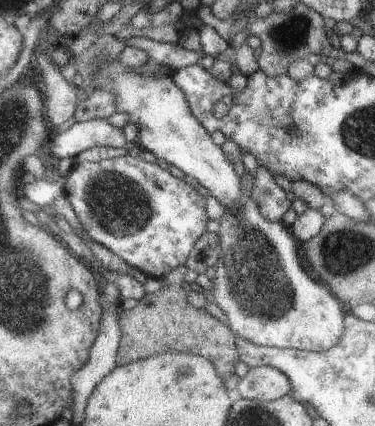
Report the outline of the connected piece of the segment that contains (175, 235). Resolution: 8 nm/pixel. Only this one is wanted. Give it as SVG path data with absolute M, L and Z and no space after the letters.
M123 155L120 157L103 159L100 161L87 161L87 162L78 162L73 164L70 171L64 178L64 185L62 190L63 196L67 198L67 202L71 205L81 228L89 235L91 240L101 244L103 248L107 248L118 256L129 266L134 266L140 272L142 272L147 277L153 278L163 278L169 270L177 268L179 264L184 264L189 256L189 251L193 248L193 244L197 238L201 236L201 233L204 233L206 230L204 226L207 222L207 215L205 215L205 199L202 195L197 193L189 184L185 183L183 179L173 177L170 173L161 169L156 163L148 163L144 158L141 157L131 157L130 155Z

